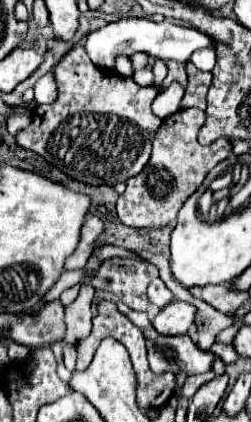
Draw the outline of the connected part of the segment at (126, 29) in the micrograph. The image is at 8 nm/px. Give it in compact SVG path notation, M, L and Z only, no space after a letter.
M129 17L129 19L119 19L115 23L109 23L93 33L87 35L85 39L85 51L89 55L89 59L101 67L101 69L109 69L117 55L125 55L125 57L131 57L133 53L147 53L155 59L161 59L161 61L179 61L179 63L185 63L191 53L195 49L201 49L201 47L211 47L211 37L203 37L203 33L191 29L191 27L181 27L181 25L175 25L171 21L161 21L161 23L155 23L151 19L145 19L145 17Z

